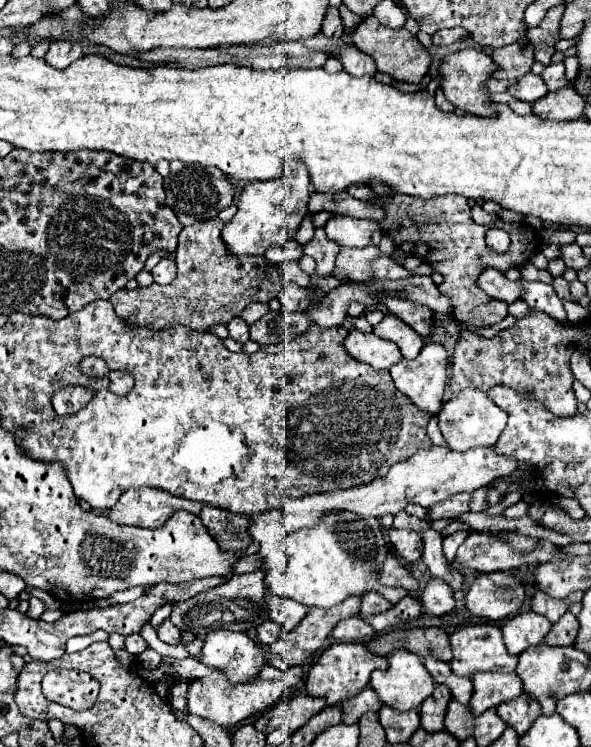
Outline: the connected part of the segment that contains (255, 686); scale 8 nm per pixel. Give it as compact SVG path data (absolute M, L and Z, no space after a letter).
M213 671L207 677L201 677L197 681L193 681L189 685L189 711L195 715L201 715L221 727L235 727L239 721L251 717L253 713L263 711L265 707L273 705L285 691L285 683L281 679L273 679L273 681L265 681L255 677L255 681L247 681L243 685L231 685L231 681L227 681L227 677L223 677L223 673Z

